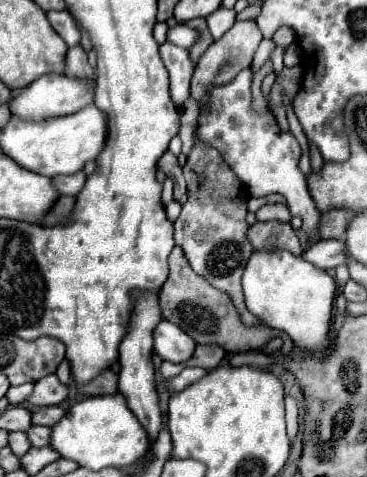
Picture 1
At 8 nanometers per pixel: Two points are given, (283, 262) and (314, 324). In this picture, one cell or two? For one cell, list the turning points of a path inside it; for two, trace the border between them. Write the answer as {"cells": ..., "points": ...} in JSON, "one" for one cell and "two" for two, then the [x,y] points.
{"cells":"one","points":[[283,279]]}

